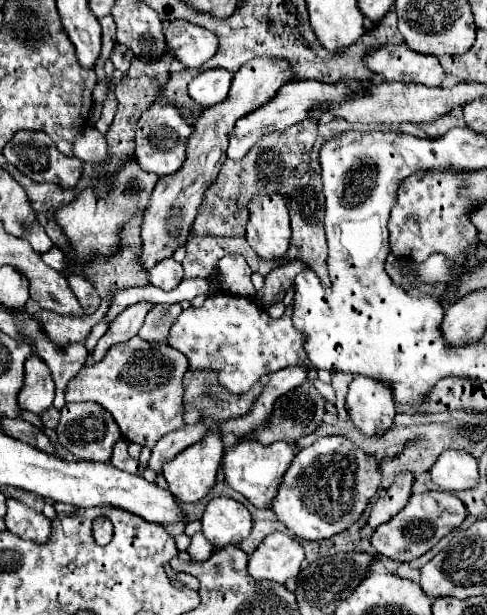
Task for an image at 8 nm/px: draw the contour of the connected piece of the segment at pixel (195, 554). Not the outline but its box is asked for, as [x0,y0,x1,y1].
[187,533,213,563]

